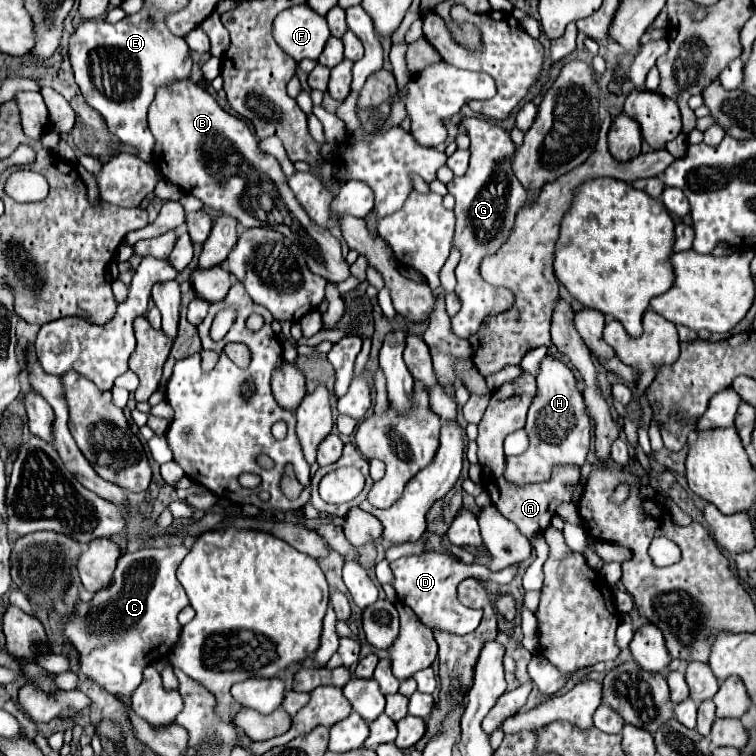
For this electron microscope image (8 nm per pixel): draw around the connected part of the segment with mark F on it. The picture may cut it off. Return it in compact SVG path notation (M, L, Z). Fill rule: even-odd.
M303 3L289 7L275 17L273 37L285 55L297 63L301 59L317 61L329 39L329 27L325 17L317 15Z

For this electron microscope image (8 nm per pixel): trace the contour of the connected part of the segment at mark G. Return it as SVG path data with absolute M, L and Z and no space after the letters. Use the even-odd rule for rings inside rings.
M461 119L461 125L465 127L469 139L471 139L471 163L463 177L453 177L447 183L449 193L455 197L455 235L453 235L453 247L461 251L461 261L455 269L457 285L455 293L461 301L461 311L451 317L451 331L457 337L471 337L479 331L479 327L485 323L487 317L499 315L513 307L515 295L509 289L493 287L485 283L479 275L479 265L483 257L495 255L509 237L509 231L513 229L517 211L527 201L527 191L519 183L519 179L513 175L511 159L515 145L507 131L503 131L499 125L493 125L485 119Z

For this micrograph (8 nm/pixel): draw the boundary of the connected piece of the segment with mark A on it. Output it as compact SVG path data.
M521 371L521 375L511 381L503 383L497 391L491 395L491 403L479 423L479 437L477 437L477 457L483 469L483 487L489 491L493 505L517 525L517 529L527 537L533 539L535 535L543 533L545 527L549 527L551 517L555 515L555 509L563 501L571 501L569 491L565 489L567 483L577 483L579 481L579 467L573 465L561 465L553 469L553 475L545 483L525 483L525 487L515 487L515 483L507 483L503 477L505 471L505 455L503 455L503 439L517 431L523 429L527 409L535 397L535 379L531 373Z

